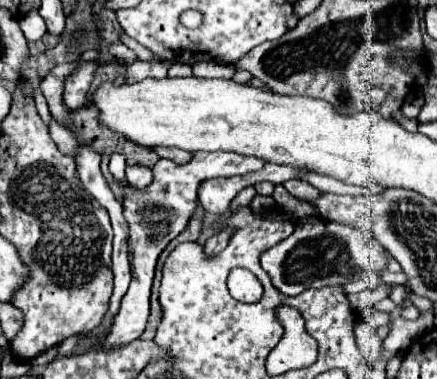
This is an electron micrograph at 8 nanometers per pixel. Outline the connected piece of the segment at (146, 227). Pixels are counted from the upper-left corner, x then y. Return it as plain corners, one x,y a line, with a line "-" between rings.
200,151
200,153
194,153
192,161
186,165
176,165
168,159
160,159
152,167
154,179
152,179
150,187
136,189
126,183
124,175
120,175
120,161
124,161
124,155
116,155
116,153
110,155
110,175
116,181
124,183
122,185
122,193
124,193
122,207
124,207
124,217
126,217
128,229
130,229
128,249
130,249
130,265
132,265
132,283
130,283
126,295
122,297
120,313
114,319
110,335
100,341
102,349
114,349
114,347
128,345
144,333
148,315
150,315
150,293
152,293
150,289
152,289
158,257
168,247
168,243
188,227
188,223
198,207
200,183
206,179
216,179
216,177
246,175
252,171
260,171
264,165
264,161
256,159
256,157
242,157
242,155
224,153
224,151
216,151
216,153

